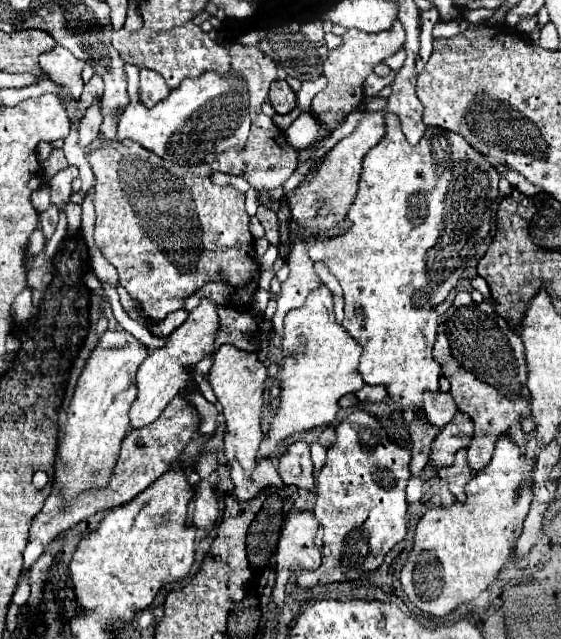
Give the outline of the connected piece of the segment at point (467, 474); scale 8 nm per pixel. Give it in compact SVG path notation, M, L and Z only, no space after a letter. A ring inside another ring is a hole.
M466 448L458 450L458 454L454 456L454 464L452 466L444 466L440 472L438 472L442 478L448 478L448 484L450 484L450 492L454 494L454 498L458 502L464 502L466 500L466 494L464 494L464 486L466 482L470 482L474 478L474 470L468 466L466 462Z

